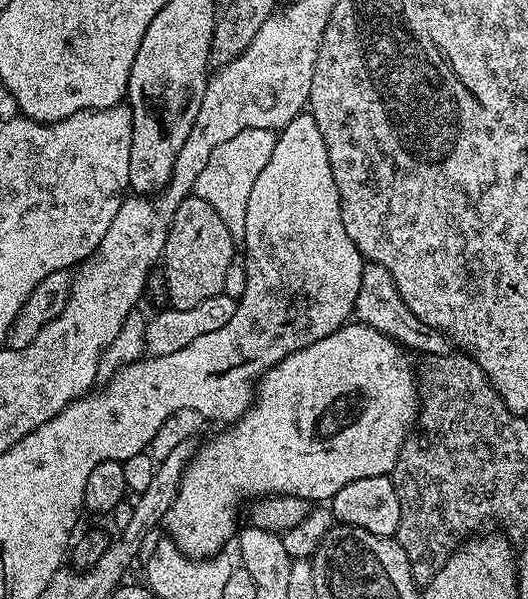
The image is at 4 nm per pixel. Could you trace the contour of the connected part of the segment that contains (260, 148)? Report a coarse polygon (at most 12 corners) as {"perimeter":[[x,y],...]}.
{"perimeter":[[250,128],[218,144],[198,175],[233,240],[274,152],[277,131]]}

